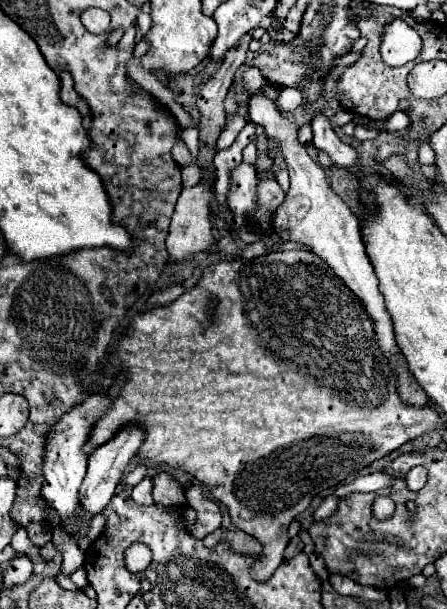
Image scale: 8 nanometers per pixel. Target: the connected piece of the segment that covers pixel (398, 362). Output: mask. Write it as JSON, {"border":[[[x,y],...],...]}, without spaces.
{"border":[[[257,94],[249,98],[249,118],[251,122],[263,126],[269,138],[275,138],[285,154],[285,162],[289,168],[291,188],[285,196],[285,202],[279,206],[275,214],[275,230],[283,240],[293,240],[299,244],[305,244],[311,248],[313,254],[317,254],[321,260],[327,262],[327,266],[345,282],[345,286],[361,300],[365,312],[373,320],[375,330],[375,342],[377,348],[383,352],[383,356],[389,360],[391,370],[397,376],[397,392],[401,400],[409,406],[427,406],[431,404],[427,392],[417,384],[413,374],[407,370],[407,360],[403,358],[393,332],[393,320],[385,308],[383,294],[379,292],[379,280],[375,276],[373,264],[365,252],[361,226],[357,216],[351,212],[351,208],[331,190],[323,168],[319,168],[311,156],[307,154],[305,146],[297,140],[297,126],[293,120],[289,120],[285,114],[281,114],[273,100],[265,98],[265,94]]]}

